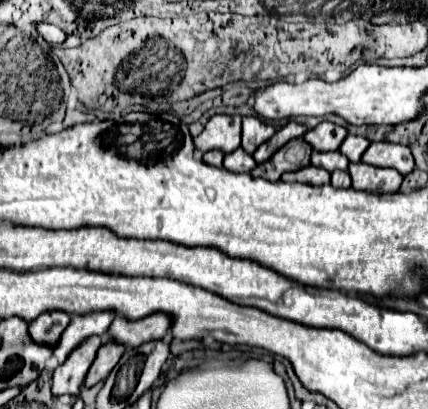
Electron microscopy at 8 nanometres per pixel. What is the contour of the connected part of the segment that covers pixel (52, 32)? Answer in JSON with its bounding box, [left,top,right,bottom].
[38,24,66,44]

